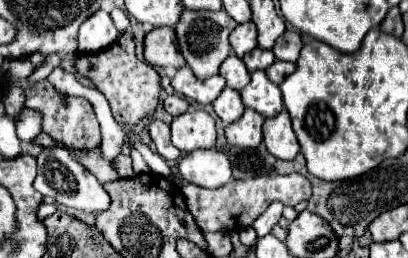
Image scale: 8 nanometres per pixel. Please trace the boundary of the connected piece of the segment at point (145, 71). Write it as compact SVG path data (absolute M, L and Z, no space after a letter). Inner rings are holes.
M123 33L113 45L97 53L79 53L75 57L75 71L81 77L93 81L93 85L107 97L111 105L111 113L121 125L137 125L145 117L151 117L159 105L161 93L161 77L149 65L137 59L135 41L131 33Z

